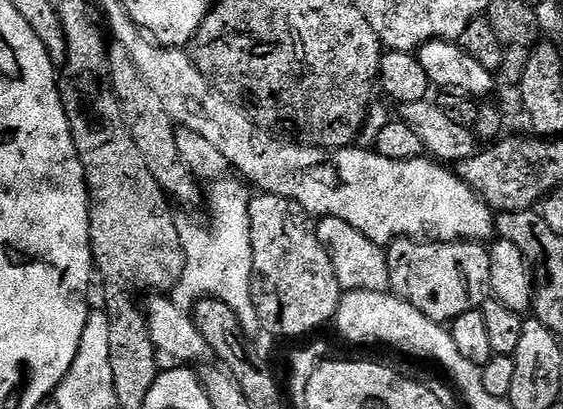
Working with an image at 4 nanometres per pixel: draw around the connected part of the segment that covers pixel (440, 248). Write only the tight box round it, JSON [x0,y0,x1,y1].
[387,237,490,324]

